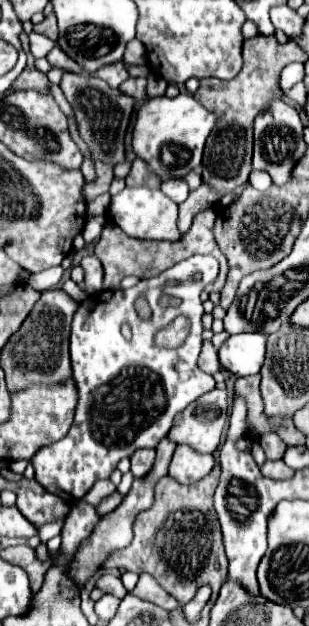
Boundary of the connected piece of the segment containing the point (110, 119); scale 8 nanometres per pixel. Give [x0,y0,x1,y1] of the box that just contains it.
[60,73,134,165]

